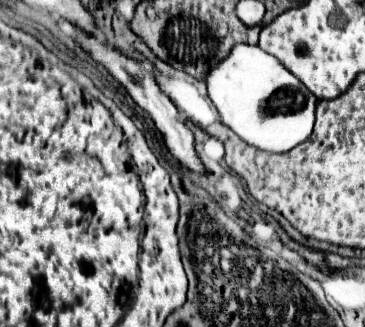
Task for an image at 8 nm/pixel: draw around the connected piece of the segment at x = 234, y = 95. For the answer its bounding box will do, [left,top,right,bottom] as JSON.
[206,44,318,152]

